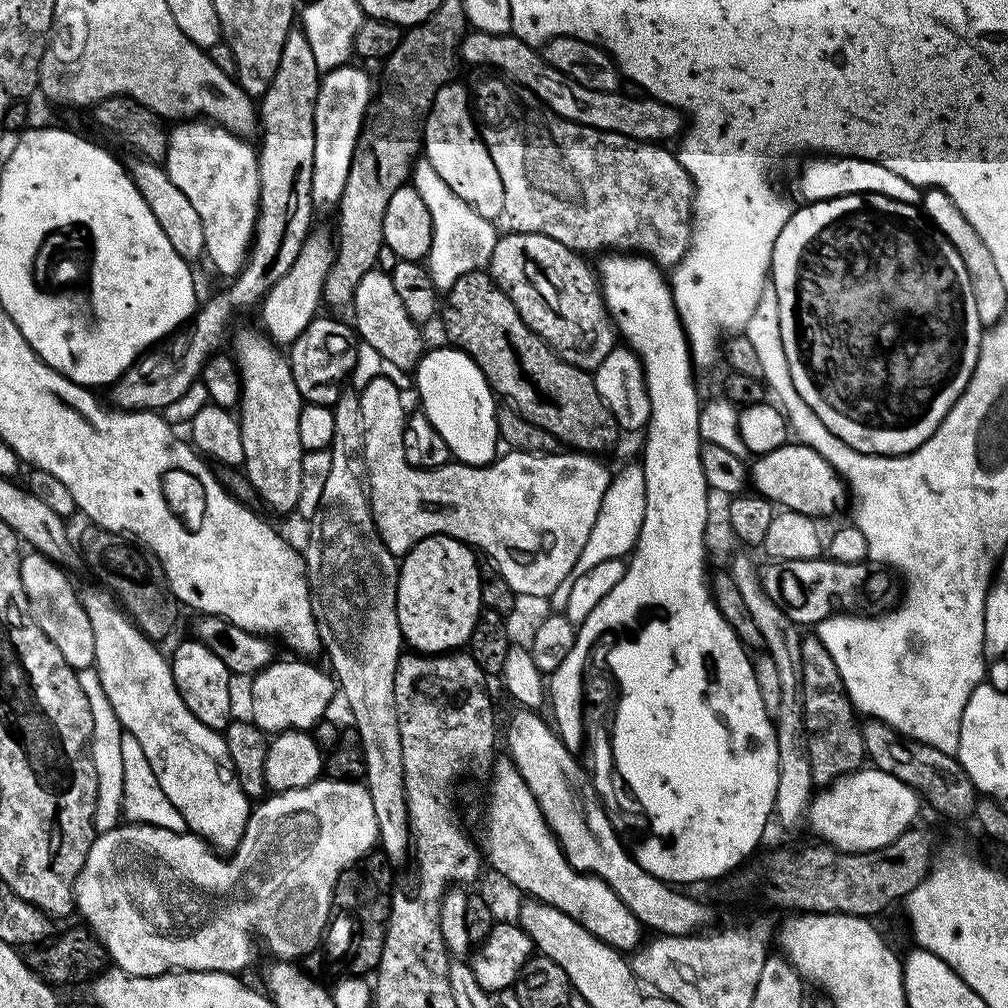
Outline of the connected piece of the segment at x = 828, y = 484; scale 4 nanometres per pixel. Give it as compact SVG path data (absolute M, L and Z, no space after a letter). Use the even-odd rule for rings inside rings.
M785 442L778 450L770 450L764 456L755 457L750 464L750 484L759 495L772 501L781 509L803 516L821 518L832 516L844 504L846 485L839 472L826 462L815 449L801 442ZM794 443L794 444L792 444Z

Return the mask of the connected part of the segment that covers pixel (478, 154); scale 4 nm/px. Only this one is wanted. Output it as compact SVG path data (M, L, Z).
M445 83L441 87L436 94L435 107L430 112L432 125L424 136L423 155L428 164L438 170L438 178L442 178L442 182L446 182L446 186L450 186L450 190L454 190L458 198L462 198L474 211L482 214L482 218L495 221L504 215L502 178L498 178L489 145L482 139L470 115L469 100L469 93L467 96L460 84Z

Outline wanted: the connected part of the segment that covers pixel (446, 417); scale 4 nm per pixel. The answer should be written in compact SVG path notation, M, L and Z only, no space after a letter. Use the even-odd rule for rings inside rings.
M429 347L416 363L414 375L416 392L420 395L419 407L459 463L491 464L497 459L496 444L500 440L496 425L497 397L475 362L459 348L447 347Z

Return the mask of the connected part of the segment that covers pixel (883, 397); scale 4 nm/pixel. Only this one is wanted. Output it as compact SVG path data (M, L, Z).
M883 191L851 192L849 196L836 196L833 200L817 200L805 203L788 221L780 224L780 233L772 247L770 271L772 280L770 287L777 294L777 308L774 311L778 321L778 341L784 348L786 362L790 370L792 384L802 402L817 415L826 426L846 446L857 449L862 441L862 434L870 428L872 432L888 432L884 440L888 440L884 455L895 455L900 445L902 448L913 448L929 440L936 432L945 414L959 400L961 393L968 386L976 370L976 362L980 357L980 342L982 339L982 317L974 302L974 290L970 290L970 274L966 274L966 266L962 266L962 258L958 258L958 250L950 246L945 236L933 235L924 229L925 217L921 209L904 200L894 200L883 196Z

